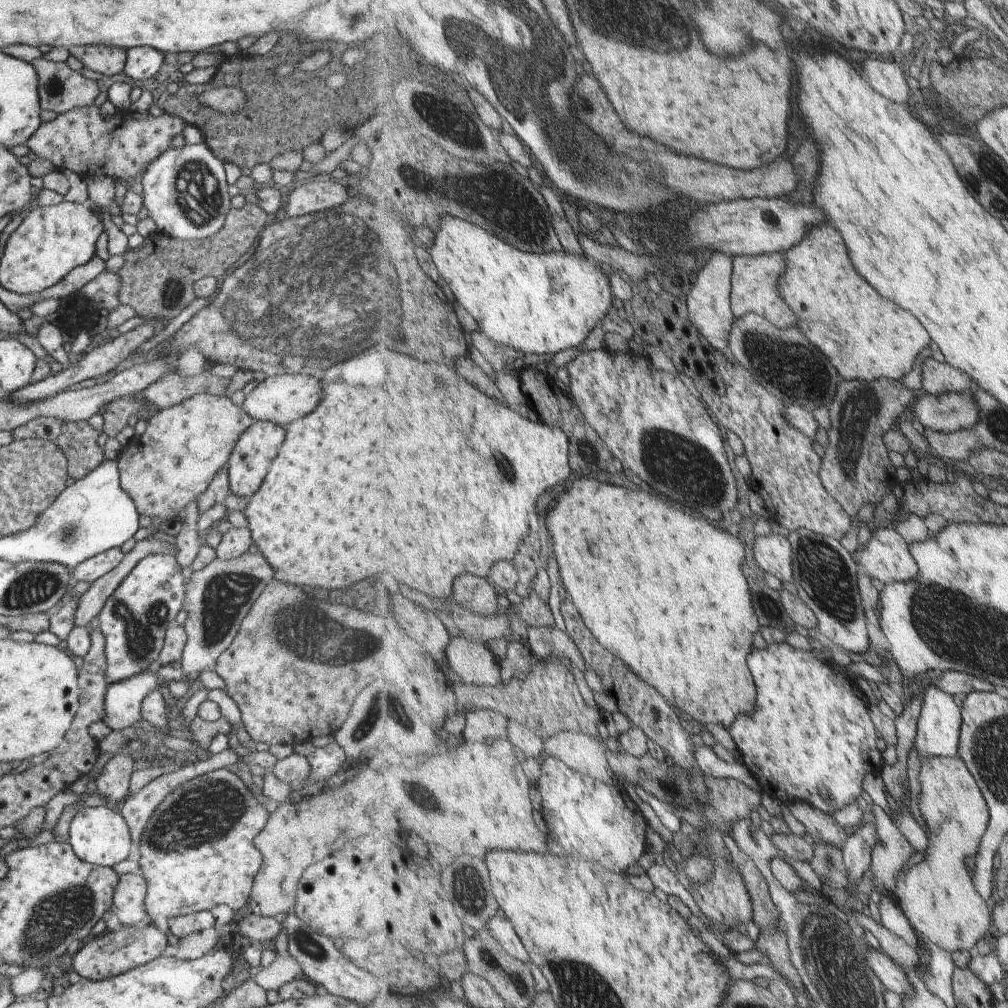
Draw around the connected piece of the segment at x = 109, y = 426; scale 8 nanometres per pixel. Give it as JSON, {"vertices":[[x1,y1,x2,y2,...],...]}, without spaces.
{"vertices":[[140,393,136,396,119,397,114,402,109,402,108,408,101,416,103,417,101,431,107,437,113,438,126,426,127,419,130,415,136,415,139,419,143,419,141,417,144,417,145,420,148,420,156,412,157,408,146,403]]}

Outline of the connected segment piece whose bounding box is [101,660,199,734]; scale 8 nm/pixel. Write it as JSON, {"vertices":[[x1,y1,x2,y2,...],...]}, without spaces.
{"vertices":[[180,660,171,661,162,664,156,672,151,672,151,670,145,669,141,672,135,673,130,677,121,679,119,683,111,684,109,696,103,699,103,710,104,716,101,721,105,723,107,728,111,731,122,731,124,733,131,733,133,731,133,726,140,719,140,706,143,698,149,695,151,691,159,691,159,686,166,686,168,682,180,682,183,681,191,685,198,678,198,672,190,672,184,675,186,672,181,668]]}

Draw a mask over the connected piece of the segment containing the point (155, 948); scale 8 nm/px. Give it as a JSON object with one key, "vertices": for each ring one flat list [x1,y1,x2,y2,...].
{"vertices":[[152,924,143,929,137,926,123,926,115,932,106,930,79,946,78,951,72,956,72,969,81,979,103,980,160,957,167,945,166,942,166,935]]}

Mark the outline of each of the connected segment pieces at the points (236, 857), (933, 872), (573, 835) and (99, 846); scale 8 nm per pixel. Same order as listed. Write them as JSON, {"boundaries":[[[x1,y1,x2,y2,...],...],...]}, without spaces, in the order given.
{"boundaries":[[[215,769,198,775,177,785,169,794,166,794,165,798,157,804,151,816,147,818,147,822,145,822,145,826,143,826,138,843,136,844,137,852,139,852,139,859,137,861,139,873,146,884,146,893,144,896,144,911,146,912,146,916,149,916,149,918,163,916,163,918,170,919,171,917,188,915,197,911,209,911,213,906,220,904,225,904,225,906,228,906,233,911,243,908,243,904,247,902,250,894,254,874,257,872,257,868,260,867,259,852,251,848,252,838,261,830,261,826,264,825,267,817,268,812,261,807,261,804,257,804,251,792,249,792,239,777,225,769]],[[927,757,922,762,920,770,920,797,918,805,926,824,929,846,922,861,915,866,903,868,896,879,898,887,893,893,901,910,909,917,909,922,915,930,929,941,937,943,941,948,951,952,973,950,991,930,991,912,987,902,976,889,971,870,965,865,967,858,977,856,982,840,986,836,989,824,990,806,986,801,978,780,971,774,970,767,960,757]],[[544,756,537,789,542,797,542,814,547,823,551,853,576,851,579,858,623,873,648,852,649,824,639,811,639,802,630,798,619,782,605,785,597,778,572,769,560,758]],[[103,804,79,809,71,818,68,843,74,855,83,862,100,867,111,867,125,859,131,850,131,837,127,823,117,810]]]}

